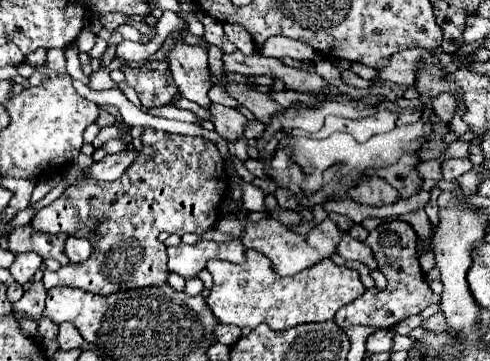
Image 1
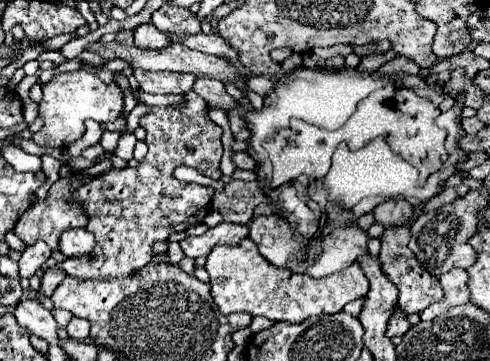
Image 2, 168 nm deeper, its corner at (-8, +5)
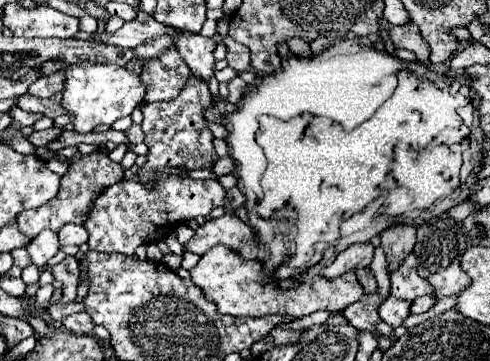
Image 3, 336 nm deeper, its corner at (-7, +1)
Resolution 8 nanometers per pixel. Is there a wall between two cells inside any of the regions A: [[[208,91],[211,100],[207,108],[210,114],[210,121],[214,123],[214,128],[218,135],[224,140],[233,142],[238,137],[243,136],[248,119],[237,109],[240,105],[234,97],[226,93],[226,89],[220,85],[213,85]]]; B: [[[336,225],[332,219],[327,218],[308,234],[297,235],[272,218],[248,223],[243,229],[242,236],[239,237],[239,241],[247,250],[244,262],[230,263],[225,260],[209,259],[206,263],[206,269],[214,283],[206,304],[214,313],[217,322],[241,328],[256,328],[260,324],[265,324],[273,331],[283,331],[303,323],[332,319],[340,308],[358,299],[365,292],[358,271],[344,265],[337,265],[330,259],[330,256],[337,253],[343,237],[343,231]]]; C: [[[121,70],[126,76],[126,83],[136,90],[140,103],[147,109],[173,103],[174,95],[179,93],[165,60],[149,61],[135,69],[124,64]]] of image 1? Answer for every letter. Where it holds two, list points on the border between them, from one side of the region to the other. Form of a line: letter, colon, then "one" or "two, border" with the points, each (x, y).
A: two, border (211, 102), (224, 105), (236, 108)
B: two, border (247, 250), (253, 248), (259, 252), (281, 276), (292, 276), (322, 259), (329, 258)
C: one

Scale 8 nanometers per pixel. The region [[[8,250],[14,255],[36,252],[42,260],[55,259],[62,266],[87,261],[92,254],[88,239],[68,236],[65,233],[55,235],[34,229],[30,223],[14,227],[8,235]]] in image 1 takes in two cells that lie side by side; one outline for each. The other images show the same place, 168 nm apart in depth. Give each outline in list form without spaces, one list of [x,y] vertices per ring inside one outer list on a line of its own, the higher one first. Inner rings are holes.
[[[30,223],[21,227],[14,227],[8,235],[8,250],[14,255],[26,252],[36,252],[42,260],[55,259],[62,266],[70,264],[65,256],[64,247],[68,234],[57,233],[55,235],[34,229]]]
[[[68,236],[65,241],[64,253],[70,264],[82,263],[90,258],[92,246],[88,239]]]

